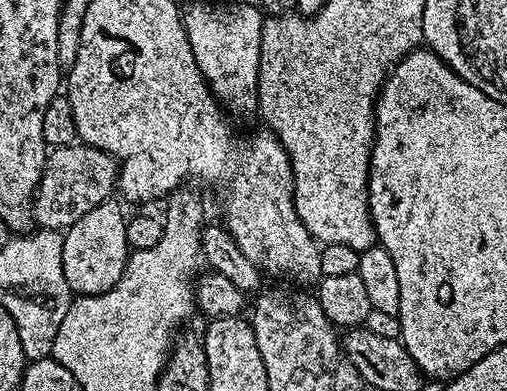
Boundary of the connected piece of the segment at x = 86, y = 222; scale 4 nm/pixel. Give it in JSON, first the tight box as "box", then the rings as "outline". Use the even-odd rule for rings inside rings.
{"box":[61,197,129,296],"outline":[[[115,197],[105,200],[101,205],[89,209],[89,213],[85,213],[81,221],[67,228],[63,235],[61,265],[65,269],[65,281],[76,296],[100,295],[121,281],[121,273],[129,254],[126,241],[127,219],[123,215],[122,205]]]}

